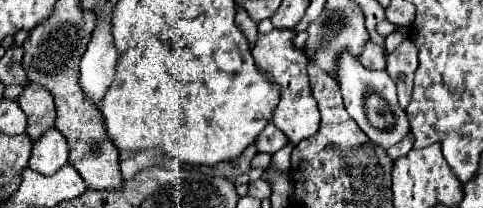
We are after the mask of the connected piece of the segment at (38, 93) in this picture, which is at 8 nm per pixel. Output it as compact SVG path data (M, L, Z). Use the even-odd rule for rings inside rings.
M27 83L21 91L21 95L17 97L17 103L29 119L27 135L31 141L37 141L45 133L45 129L53 127L55 105L53 105L53 97L47 89L43 89L41 85L35 85L35 83Z

